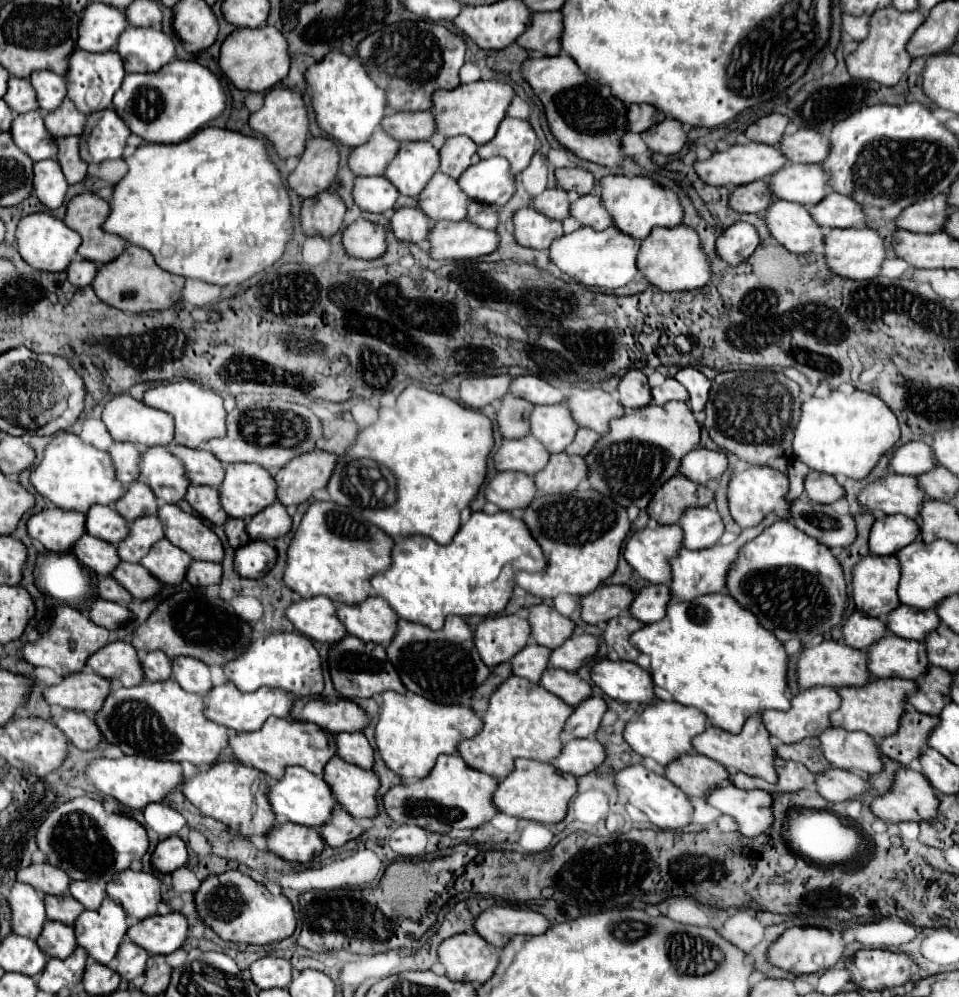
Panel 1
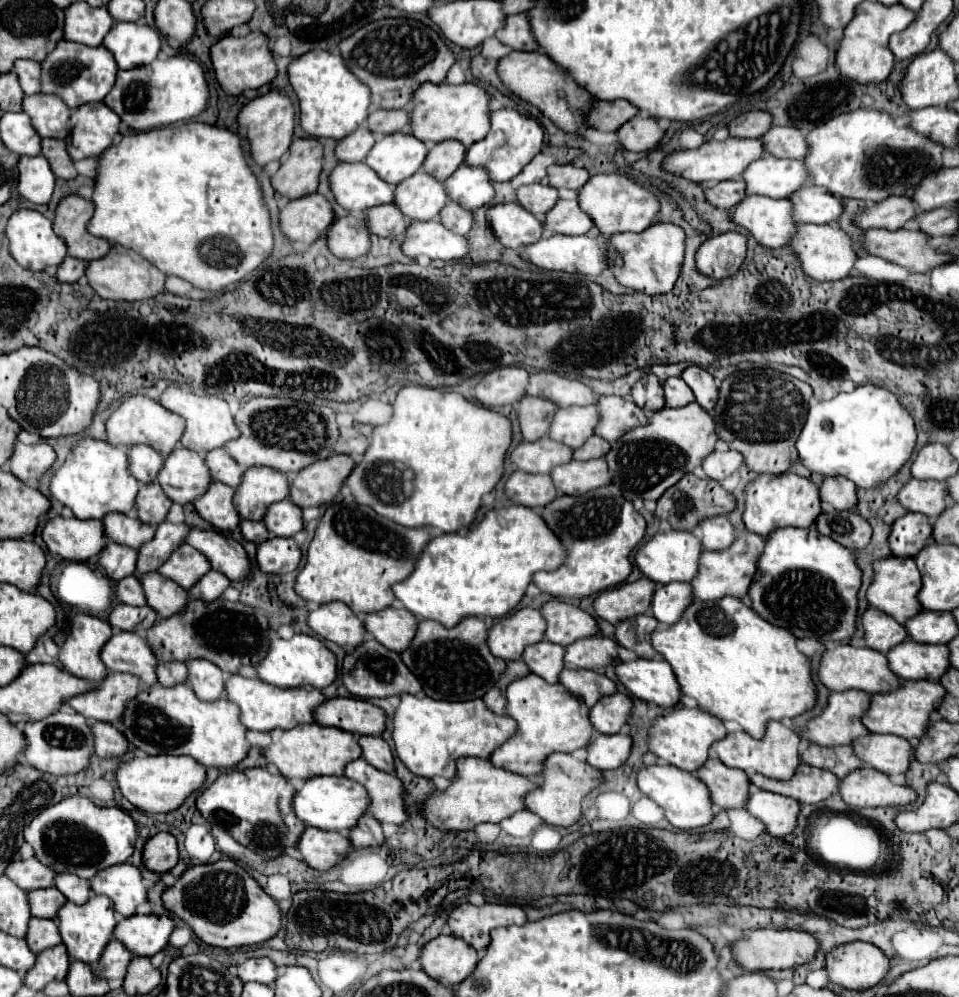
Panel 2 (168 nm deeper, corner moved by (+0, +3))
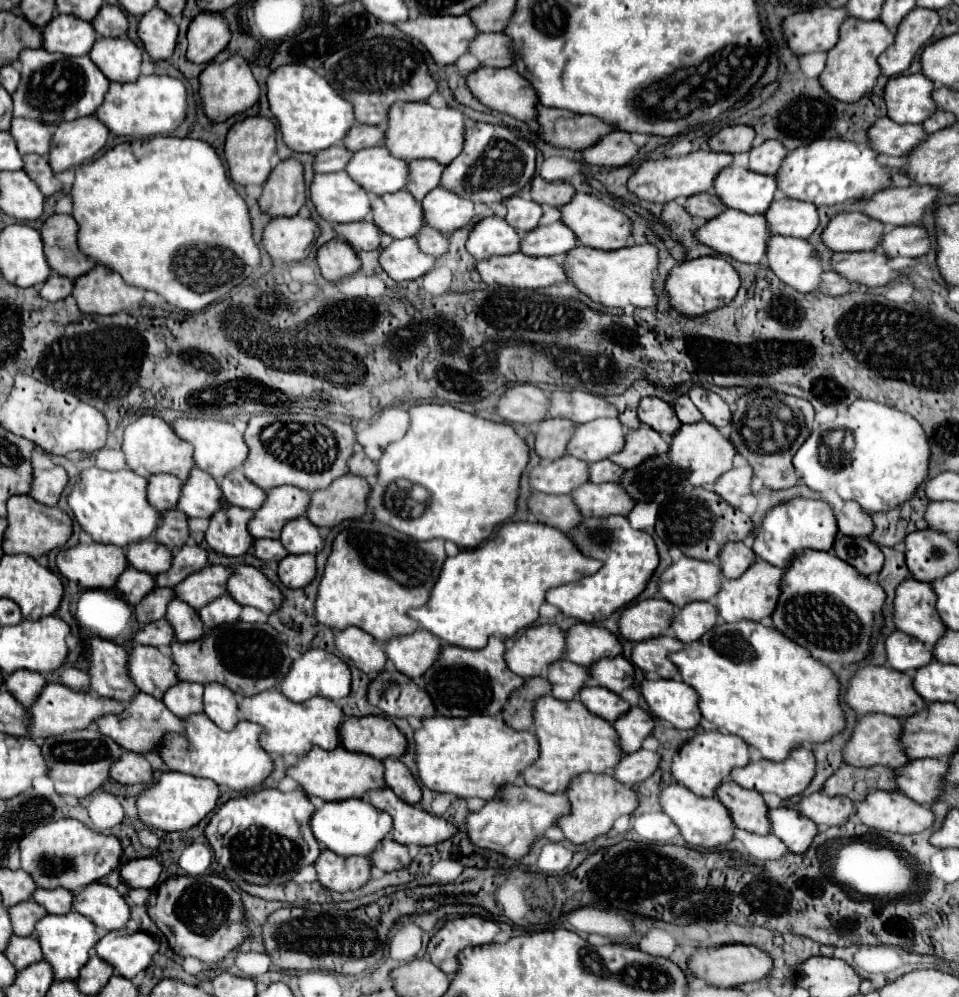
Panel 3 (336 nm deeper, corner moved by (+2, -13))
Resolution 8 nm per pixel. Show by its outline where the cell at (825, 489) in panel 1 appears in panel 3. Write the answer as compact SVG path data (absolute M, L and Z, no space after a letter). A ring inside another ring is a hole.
M844 502L842 510L836 514L838 530L846 536L868 536L872 532L872 520L856 502Z

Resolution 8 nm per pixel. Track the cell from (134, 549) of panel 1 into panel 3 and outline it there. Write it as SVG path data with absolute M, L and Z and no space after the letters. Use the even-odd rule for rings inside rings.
M184 544L180 550L174 552L172 556L172 566L166 572L156 574L154 584L164 588L164 586L174 586L176 582L182 582L186 576L190 576L192 572L204 568L208 564L206 560L206 550L200 546L188 546Z

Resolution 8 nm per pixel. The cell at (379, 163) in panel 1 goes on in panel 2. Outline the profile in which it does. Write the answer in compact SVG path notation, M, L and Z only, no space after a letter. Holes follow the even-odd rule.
M360 126L336 144L334 156L340 162L362 162L366 158L366 152L370 152L370 148L374 146L374 142L374 134L366 126Z

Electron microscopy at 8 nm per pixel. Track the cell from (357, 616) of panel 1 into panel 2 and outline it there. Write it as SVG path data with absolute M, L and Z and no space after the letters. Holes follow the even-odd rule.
M390 606L380 610L378 614L368 614L364 624L380 644L394 652L400 652L404 648L410 648L410 642L416 636L418 618L406 608Z

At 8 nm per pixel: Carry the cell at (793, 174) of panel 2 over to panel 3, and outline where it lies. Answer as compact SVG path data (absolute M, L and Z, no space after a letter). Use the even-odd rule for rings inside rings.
M730 166L716 178L714 190L728 208L742 210L746 214L764 214L774 200L778 180L776 176Z

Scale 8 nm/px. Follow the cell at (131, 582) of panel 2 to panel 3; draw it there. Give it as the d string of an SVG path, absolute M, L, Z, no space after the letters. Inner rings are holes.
M154 588L152 592L148 592L136 606L134 606L134 616L140 624L148 624L148 622L156 622L164 616L166 612L166 604L174 598L172 588Z

